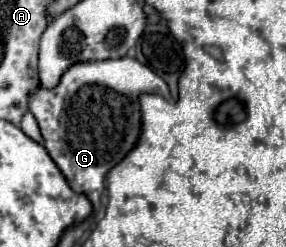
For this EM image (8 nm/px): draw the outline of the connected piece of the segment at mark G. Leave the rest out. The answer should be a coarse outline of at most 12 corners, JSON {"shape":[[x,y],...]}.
{"shape":[[134,58],[82,62],[30,96],[70,188],[100,208],[138,144],[142,94],[168,84]]}

